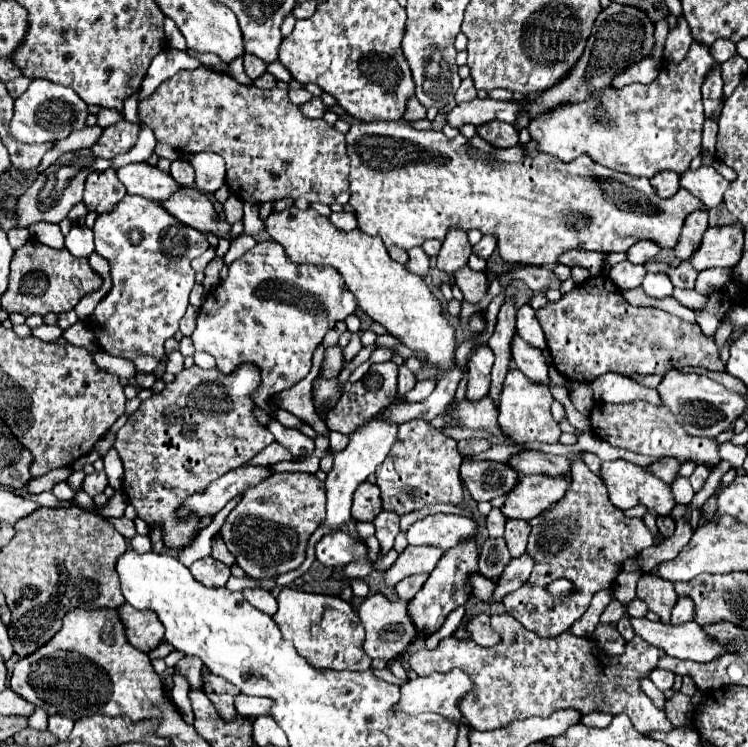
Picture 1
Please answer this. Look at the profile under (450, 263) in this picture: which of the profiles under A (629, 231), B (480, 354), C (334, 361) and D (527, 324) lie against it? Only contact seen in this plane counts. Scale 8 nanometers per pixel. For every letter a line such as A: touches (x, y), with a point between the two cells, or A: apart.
A: touches (451, 228)
B: apart
C: apart
D: apart

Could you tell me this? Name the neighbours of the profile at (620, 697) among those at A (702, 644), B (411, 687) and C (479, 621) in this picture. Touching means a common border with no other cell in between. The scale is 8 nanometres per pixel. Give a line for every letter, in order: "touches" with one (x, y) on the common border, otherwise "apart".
A: touches (651, 643)
B: touches (448, 671)
C: touches (487, 645)

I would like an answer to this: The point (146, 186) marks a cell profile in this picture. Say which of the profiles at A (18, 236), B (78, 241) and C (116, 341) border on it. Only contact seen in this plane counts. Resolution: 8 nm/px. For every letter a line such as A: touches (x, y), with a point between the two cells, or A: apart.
A: apart
B: apart
C: touches (143, 197)

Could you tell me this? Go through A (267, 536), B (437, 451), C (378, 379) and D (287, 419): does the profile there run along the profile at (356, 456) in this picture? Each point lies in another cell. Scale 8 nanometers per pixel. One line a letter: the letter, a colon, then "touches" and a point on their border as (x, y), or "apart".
A: touches (326, 503)
B: touches (389, 450)
C: touches (360, 427)
D: apart

